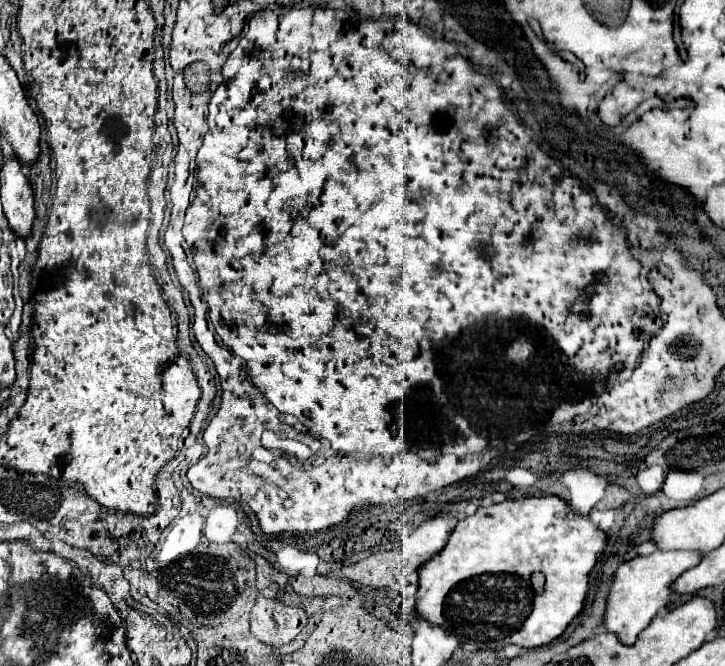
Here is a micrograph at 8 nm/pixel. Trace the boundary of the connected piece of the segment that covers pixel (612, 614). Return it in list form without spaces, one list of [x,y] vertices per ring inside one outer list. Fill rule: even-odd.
[[[655,551],[647,557],[635,557],[617,567],[613,583],[609,585],[607,607],[603,615],[603,627],[615,633],[623,645],[633,645],[637,635],[651,623],[655,613],[667,605],[671,595],[671,583],[689,567],[701,561],[701,553],[693,551]]]

